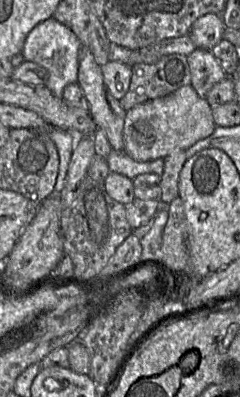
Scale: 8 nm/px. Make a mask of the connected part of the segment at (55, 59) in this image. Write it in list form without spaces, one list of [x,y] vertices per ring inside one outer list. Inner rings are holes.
[[[53,16],[34,27],[28,34],[22,55],[24,61],[34,62],[48,71],[45,86],[58,98],[62,98],[64,88],[78,82],[79,51],[82,43],[76,34]]]

